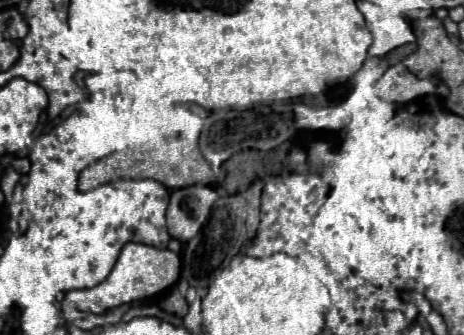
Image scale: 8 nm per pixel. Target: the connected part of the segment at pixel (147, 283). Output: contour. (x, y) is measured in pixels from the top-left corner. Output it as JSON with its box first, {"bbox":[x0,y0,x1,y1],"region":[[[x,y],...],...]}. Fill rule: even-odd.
{"bbox":[65,243,181,313],"region":[[[127,243],[121,249],[121,255],[119,255],[115,267],[111,269],[109,277],[103,283],[91,287],[91,289],[69,291],[65,295],[65,301],[75,303],[77,309],[81,309],[81,311],[105,313],[111,307],[117,307],[123,303],[133,303],[137,299],[149,299],[153,295],[167,291],[169,287],[173,287],[173,283],[177,283],[179,267],[181,267],[179,255],[169,249],[157,249],[157,247],[143,245],[143,243]]]}

